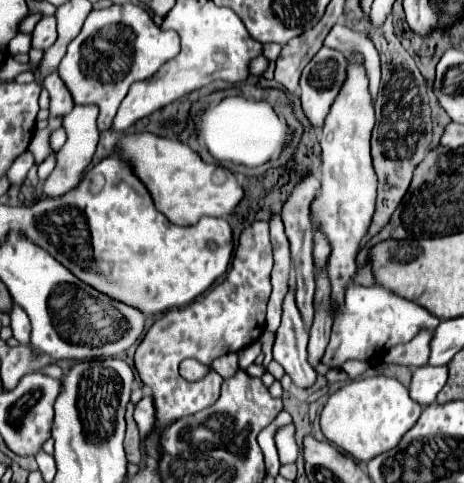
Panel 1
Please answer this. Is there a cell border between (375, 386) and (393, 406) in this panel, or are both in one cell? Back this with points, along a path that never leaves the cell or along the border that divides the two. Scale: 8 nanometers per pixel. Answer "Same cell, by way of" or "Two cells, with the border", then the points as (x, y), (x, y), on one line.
Same cell, by way of (380, 381), (393, 405)

